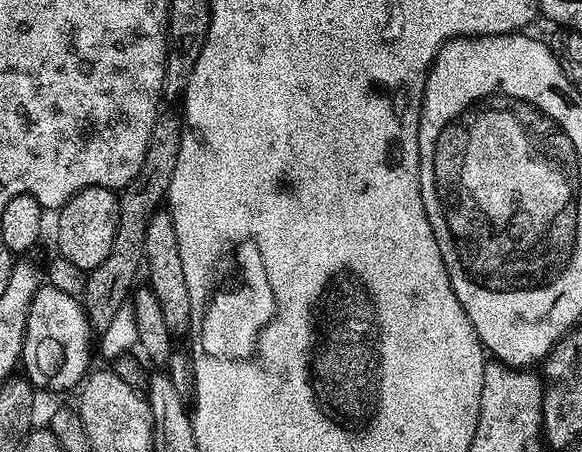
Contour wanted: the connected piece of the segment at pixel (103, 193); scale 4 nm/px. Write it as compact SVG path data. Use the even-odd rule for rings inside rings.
M87 188L71 196L60 214L56 244L59 255L86 273L102 266L106 254L110 254L110 246L114 246L114 230L118 230L120 201L117 193L110 188Z

